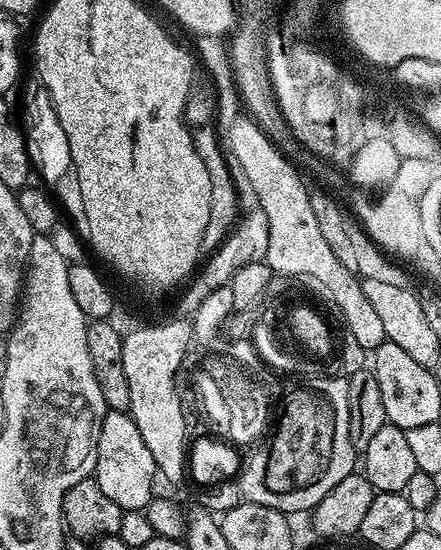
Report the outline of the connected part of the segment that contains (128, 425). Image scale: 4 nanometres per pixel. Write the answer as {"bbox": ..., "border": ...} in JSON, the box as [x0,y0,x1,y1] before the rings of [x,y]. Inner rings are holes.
{"bbox":[92,410,158,511],"border":[[[107,410],[100,436],[98,437],[98,451],[96,452],[96,464],[92,468],[92,477],[100,484],[104,496],[109,496],[122,510],[145,511],[151,498],[155,497],[154,478],[158,474],[158,466],[152,460],[152,452],[148,452],[148,444],[144,444],[144,436],[140,436],[140,428],[136,428],[133,418],[125,410]]]}

